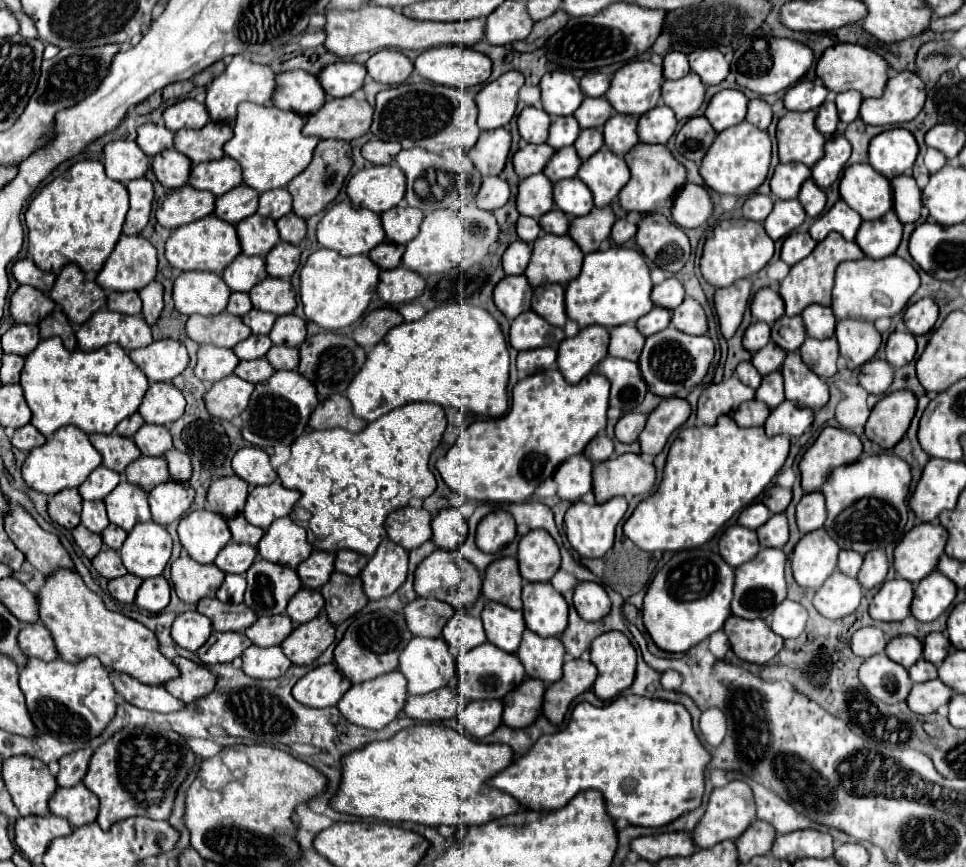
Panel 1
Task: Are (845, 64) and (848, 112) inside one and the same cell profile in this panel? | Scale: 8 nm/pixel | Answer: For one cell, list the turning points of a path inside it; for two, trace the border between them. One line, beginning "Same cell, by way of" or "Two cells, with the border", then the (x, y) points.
Two cells, with the border (838, 94), (841, 92), (845, 93), (846, 91), (856, 90), (862, 94), (863, 99)

